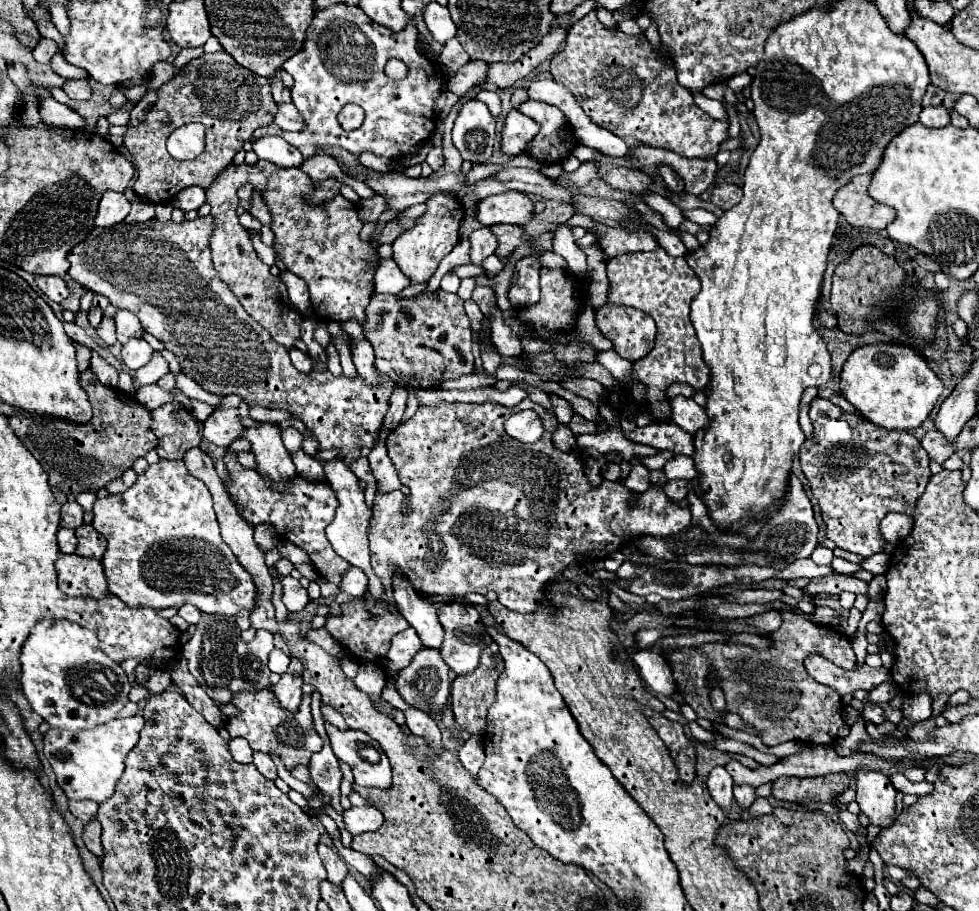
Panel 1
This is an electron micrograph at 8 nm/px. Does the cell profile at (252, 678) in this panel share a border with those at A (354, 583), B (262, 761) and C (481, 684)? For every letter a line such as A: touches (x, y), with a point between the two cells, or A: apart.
A: apart
B: apart
C: apart

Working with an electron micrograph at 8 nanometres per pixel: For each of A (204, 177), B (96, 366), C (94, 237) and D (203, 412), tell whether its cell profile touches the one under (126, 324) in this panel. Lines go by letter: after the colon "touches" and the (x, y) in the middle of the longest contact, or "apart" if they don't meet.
A: apart
B: apart
C: touches (135, 315)
D: apart

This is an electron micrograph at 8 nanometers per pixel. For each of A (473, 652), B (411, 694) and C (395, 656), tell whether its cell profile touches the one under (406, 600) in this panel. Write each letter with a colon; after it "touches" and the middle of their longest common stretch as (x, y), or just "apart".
A: touches (441, 626)
B: touches (431, 648)
C: touches (417, 635)

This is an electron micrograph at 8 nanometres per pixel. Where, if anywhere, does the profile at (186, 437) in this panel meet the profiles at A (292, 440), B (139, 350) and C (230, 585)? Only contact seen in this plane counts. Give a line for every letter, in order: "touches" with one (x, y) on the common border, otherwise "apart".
A: apart
B: apart
C: touches (172, 459)

